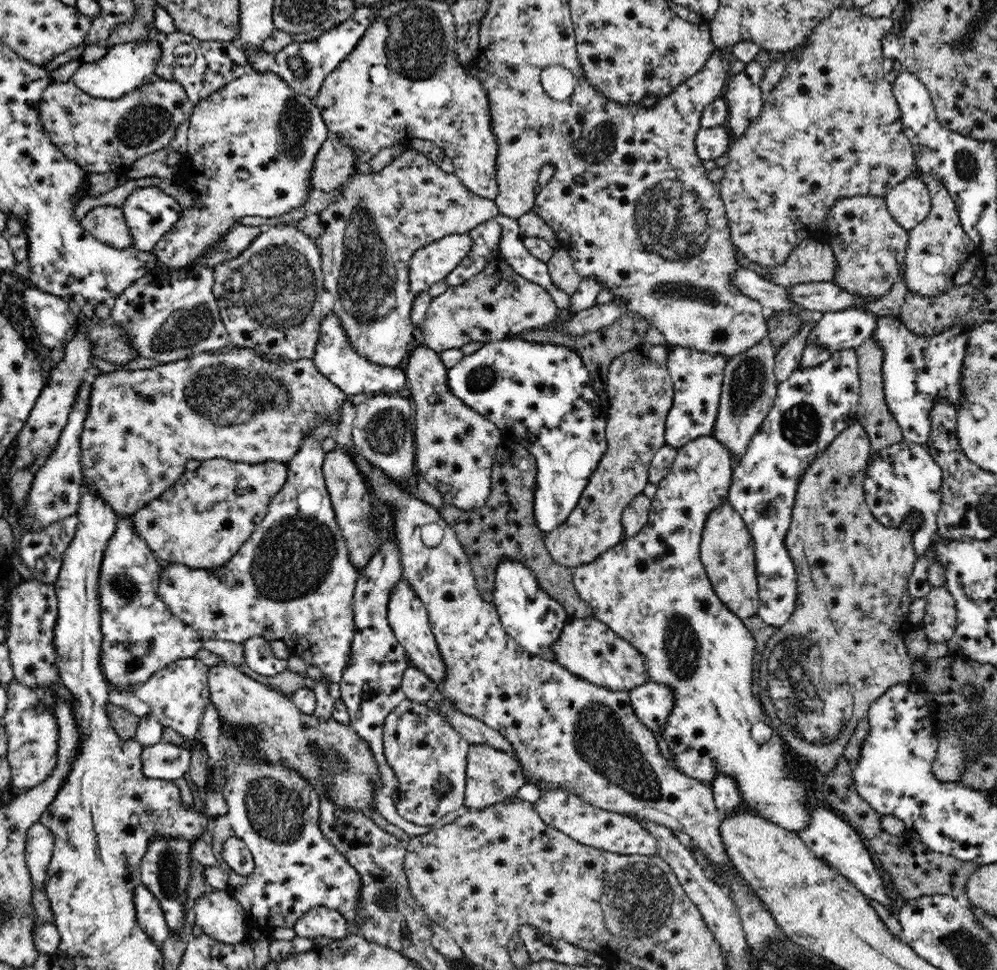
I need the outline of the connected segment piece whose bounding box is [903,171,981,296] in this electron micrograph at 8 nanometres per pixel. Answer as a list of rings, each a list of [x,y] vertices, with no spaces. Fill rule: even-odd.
[[[916,171],[914,176],[926,183],[932,197],[932,209],[926,220],[909,230],[903,277],[908,291],[920,296],[938,296],[952,286],[968,284],[981,262],[981,255],[963,229],[955,202],[944,185],[935,176],[923,172]]]

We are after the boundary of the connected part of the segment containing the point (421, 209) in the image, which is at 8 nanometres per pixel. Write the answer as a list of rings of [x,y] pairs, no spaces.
[[[407,143],[404,144],[407,148],[402,155],[386,165],[381,171],[366,174],[354,172],[346,179],[335,201],[330,203],[326,206],[325,210],[319,213],[322,224],[325,226],[325,231],[321,234],[321,237],[317,238],[316,242],[321,251],[323,286],[334,296],[334,306],[331,312],[336,313],[336,316],[340,319],[340,325],[342,325],[344,331],[346,331],[348,341],[350,341],[354,350],[363,358],[368,359],[371,363],[390,368],[399,367],[400,362],[406,358],[406,352],[409,352],[409,347],[417,341],[417,331],[411,323],[411,308],[414,296],[412,296],[410,287],[408,286],[408,264],[410,264],[412,254],[414,254],[418,248],[424,248],[426,244],[436,242],[445,236],[466,234],[469,230],[476,228],[478,224],[482,224],[491,219],[501,218],[501,213],[495,201],[488,200],[483,196],[478,196],[475,192],[466,188],[454,173],[447,173],[428,156],[412,151],[412,148],[410,148]]]

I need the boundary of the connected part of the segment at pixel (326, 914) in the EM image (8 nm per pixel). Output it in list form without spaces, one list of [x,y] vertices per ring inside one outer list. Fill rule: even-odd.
[[[316,907],[308,910],[294,924],[293,929],[296,936],[310,939],[318,938],[318,936],[341,939],[349,935],[344,916],[340,912],[326,907]]]

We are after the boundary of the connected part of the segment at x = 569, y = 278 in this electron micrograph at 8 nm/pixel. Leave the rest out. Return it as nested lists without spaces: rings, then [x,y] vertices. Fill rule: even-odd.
[[[560,246],[553,252],[552,258],[546,262],[553,285],[570,296],[578,290],[581,281],[580,273],[574,268],[572,260],[573,257]]]

